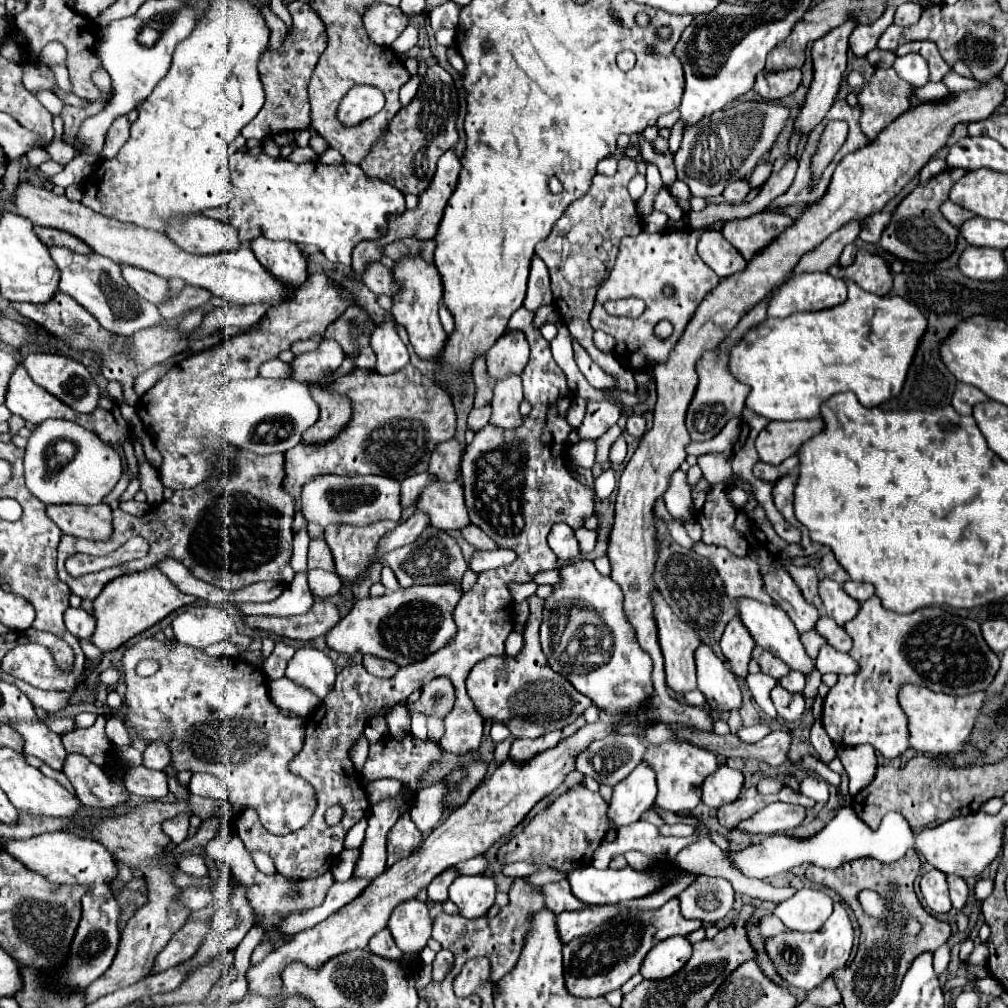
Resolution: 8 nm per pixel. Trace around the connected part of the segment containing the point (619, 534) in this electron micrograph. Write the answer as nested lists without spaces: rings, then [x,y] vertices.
[[[1000,78],[986,82],[980,90],[956,92],[946,102],[940,104],[922,104],[914,106],[910,114],[902,114],[896,122],[886,126],[878,138],[868,144],[866,148],[852,152],[840,160],[836,172],[830,182],[830,190],[822,202],[808,206],[808,210],[794,222],[774,246],[756,254],[742,274],[734,274],[734,278],[720,280],[720,284],[702,300],[690,326],[686,326],[678,346],[670,352],[670,358],[664,366],[654,366],[652,376],[656,382],[656,390],[660,394],[656,408],[654,408],[654,426],[652,430],[640,440],[634,456],[626,464],[620,482],[618,482],[618,496],[616,496],[616,514],[610,532],[608,544],[608,558],[612,564],[612,578],[624,590],[624,610],[636,630],[638,642],[644,652],[652,658],[652,686],[654,692],[650,694],[650,702],[646,710],[638,714],[638,722],[646,720],[660,720],[660,722],[690,722],[690,726],[702,726],[702,730],[712,730],[712,718],[708,712],[690,706],[686,702],[678,702],[670,696],[666,682],[664,682],[664,658],[658,642],[658,628],[654,618],[654,602],[652,592],[656,590],[654,582],[654,566],[658,560],[658,540],[656,540],[656,514],[654,504],[664,496],[670,486],[670,476],[680,468],[686,460],[686,446],[690,444],[688,430],[684,426],[686,408],[694,396],[698,376],[696,376],[696,362],[706,350],[714,350],[740,322],[744,314],[748,314],[774,286],[780,286],[784,278],[790,276],[790,270],[798,264],[806,252],[814,250],[822,244],[832,232],[840,226],[850,222],[850,218],[860,218],[866,214],[880,212],[886,202],[890,202],[900,190],[922,170],[922,166],[946,144],[952,128],[958,122],[974,122],[988,118],[994,108],[1004,102],[1006,86]]]

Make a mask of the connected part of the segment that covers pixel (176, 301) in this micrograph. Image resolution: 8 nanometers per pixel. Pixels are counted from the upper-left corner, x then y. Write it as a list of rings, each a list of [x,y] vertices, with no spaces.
[[[184,286],[184,290],[178,296],[174,296],[170,302],[164,302],[162,306],[158,306],[158,310],[166,320],[172,320],[190,310],[204,306],[210,298],[212,298],[210,290],[204,290],[198,286]]]

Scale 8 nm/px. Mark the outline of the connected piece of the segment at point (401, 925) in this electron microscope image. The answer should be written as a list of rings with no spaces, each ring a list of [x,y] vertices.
[[[418,898],[404,900],[394,908],[394,914],[388,920],[388,930],[404,954],[418,954],[432,932],[432,918],[426,902]]]

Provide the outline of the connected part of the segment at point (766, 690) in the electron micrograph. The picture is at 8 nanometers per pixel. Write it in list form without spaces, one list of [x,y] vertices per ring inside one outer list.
[[[758,672],[758,674],[748,674],[748,676],[746,676],[746,684],[748,684],[748,688],[750,688],[756,704],[758,704],[772,720],[776,720],[778,714],[776,714],[776,710],[774,710],[774,704],[770,704],[770,690],[776,686],[776,680],[770,678],[770,676],[764,676],[762,672]]]

